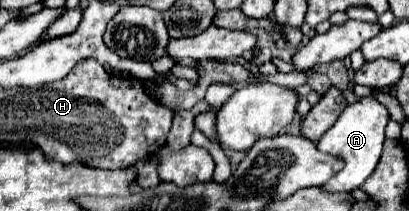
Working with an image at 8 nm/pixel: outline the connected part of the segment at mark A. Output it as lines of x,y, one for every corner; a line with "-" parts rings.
370,96
360,98
360,102
350,104
340,114
336,124
316,142
316,146
322,152
336,156
344,162
344,168
338,174
334,174
326,184
320,186
324,192
350,192
366,182
366,178
374,172
376,162
380,160
382,144
384,144
384,126
388,120
390,120
388,110
376,98

